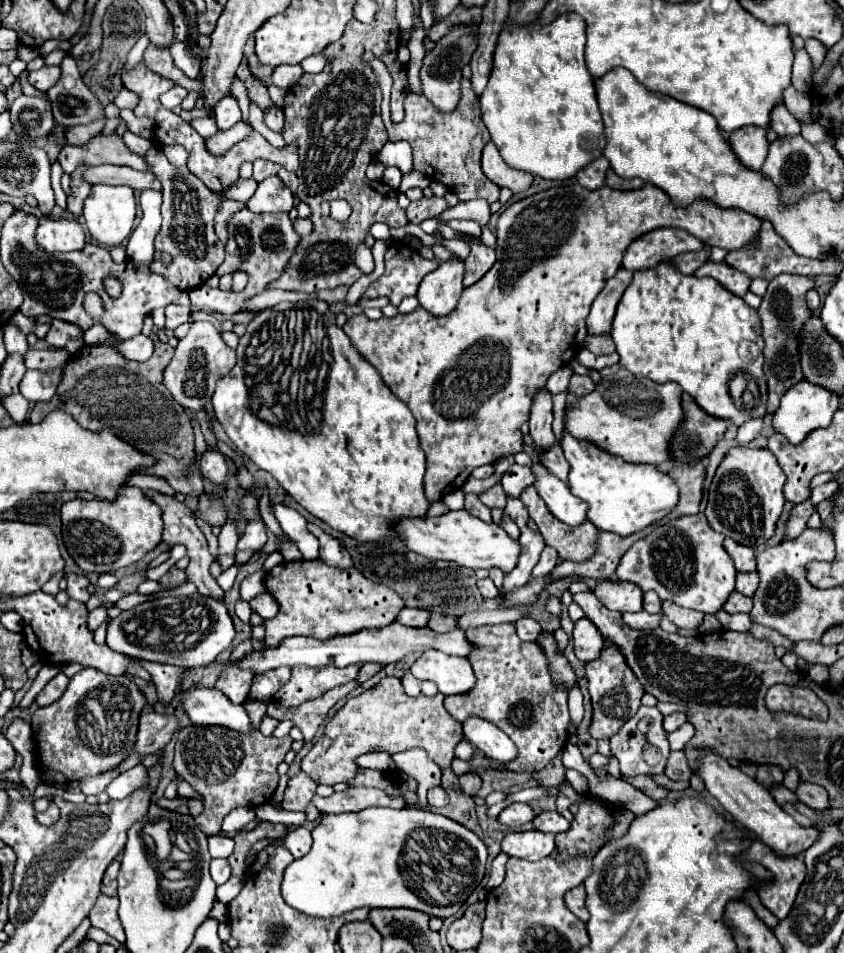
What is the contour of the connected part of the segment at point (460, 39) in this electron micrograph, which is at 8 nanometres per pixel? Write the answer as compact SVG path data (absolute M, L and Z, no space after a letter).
M460 24L454 26L442 40L436 42L436 46L426 54L420 70L420 80L424 88L424 96L434 102L434 106L442 112L452 112L460 102L460 80L462 80L462 68L470 64L472 54L478 46L478 24Z

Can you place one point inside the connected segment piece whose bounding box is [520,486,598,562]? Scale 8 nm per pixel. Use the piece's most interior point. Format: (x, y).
(578, 543)

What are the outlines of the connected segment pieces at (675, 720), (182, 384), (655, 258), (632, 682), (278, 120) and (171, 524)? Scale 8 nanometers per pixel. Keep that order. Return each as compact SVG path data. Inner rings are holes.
M674 712L674 714L670 714L670 716L664 718L664 730L666 730L666 732L674 732L674 730L678 730L684 722L686 722L686 714L684 714L684 712Z
M192 322L190 332L186 338L182 338L176 346L174 358L170 362L170 368L164 372L164 386L170 390L172 398L192 412L202 410L204 404L214 394L216 382L232 372L236 366L236 352L226 346L222 340L222 332L212 322Z
M658 228L636 238L622 260L626 270L648 270L660 262L670 262L674 256L684 252L698 252L704 244L680 228Z
M606 646L598 660L586 664L586 676L588 676L588 692L592 698L592 722L590 722L590 734L592 738L612 736L622 728L622 722L626 718L632 718L640 708L640 698L644 694L642 684L638 678L634 678L634 672L626 666L626 660L622 654L618 654L616 646Z
M274 106L272 110L266 112L264 122L266 122L266 126L268 126L270 130L274 130L274 132L282 132L282 126L284 126L284 112L278 110L278 108Z
M146 490L146 496L152 498L154 502L158 502L158 506L162 508L164 542L178 542L178 544L184 544L184 546L188 548L190 564L188 564L188 568L186 568L186 576L194 582L194 586L198 588L198 592L200 592L202 596L208 596L208 598L216 598L216 600L224 599L224 591L218 586L218 582L210 576L210 572L208 572L210 564L214 562L214 556L208 552L206 538L204 538L204 534L200 532L200 528L198 528L196 522L194 522L194 512L192 512L190 508L186 508L182 502L178 502L176 498L172 498L172 496L158 494L158 492L154 492L154 490Z

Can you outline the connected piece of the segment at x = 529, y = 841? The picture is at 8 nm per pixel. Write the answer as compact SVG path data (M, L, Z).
M538 830L508 832L502 840L502 852L522 860L542 860L554 854L554 850L554 834L542 834Z

